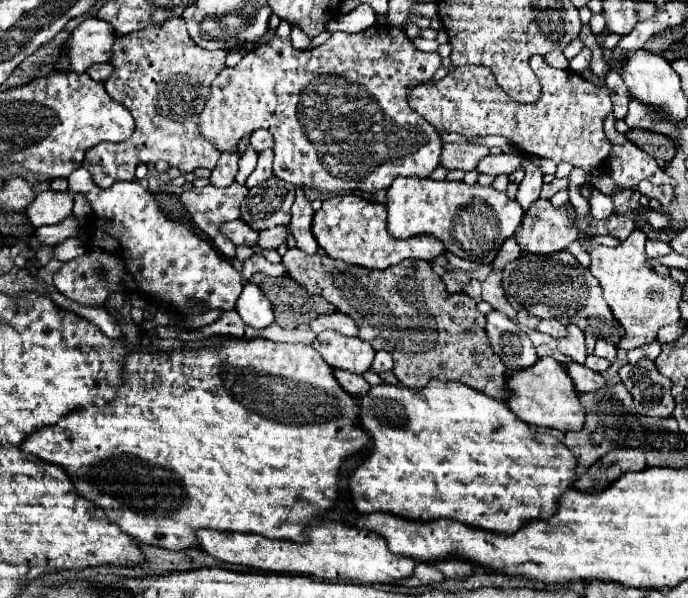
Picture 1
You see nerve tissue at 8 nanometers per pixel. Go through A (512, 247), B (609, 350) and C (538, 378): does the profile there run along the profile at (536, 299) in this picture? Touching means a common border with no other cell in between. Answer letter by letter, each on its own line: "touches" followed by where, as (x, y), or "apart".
A: touches (510, 261)
B: touches (608, 339)
C: apart

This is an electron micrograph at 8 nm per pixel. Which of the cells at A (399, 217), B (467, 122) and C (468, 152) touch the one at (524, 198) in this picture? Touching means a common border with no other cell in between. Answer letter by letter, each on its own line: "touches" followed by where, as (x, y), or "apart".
A: touches (519, 204)
B: touches (532, 155)
C: apart

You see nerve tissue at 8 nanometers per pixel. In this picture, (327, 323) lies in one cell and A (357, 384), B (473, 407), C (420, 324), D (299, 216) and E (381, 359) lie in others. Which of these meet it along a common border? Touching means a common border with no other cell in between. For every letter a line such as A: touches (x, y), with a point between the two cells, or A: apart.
A: apart
B: apart
C: touches (352, 318)
D: apart
E: apart

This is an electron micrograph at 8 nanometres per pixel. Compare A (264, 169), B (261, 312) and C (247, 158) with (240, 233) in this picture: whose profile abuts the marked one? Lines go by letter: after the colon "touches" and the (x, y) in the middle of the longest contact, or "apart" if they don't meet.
A: apart
B: apart
C: apart

